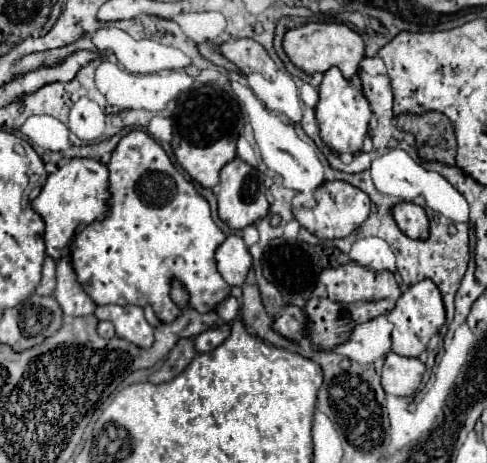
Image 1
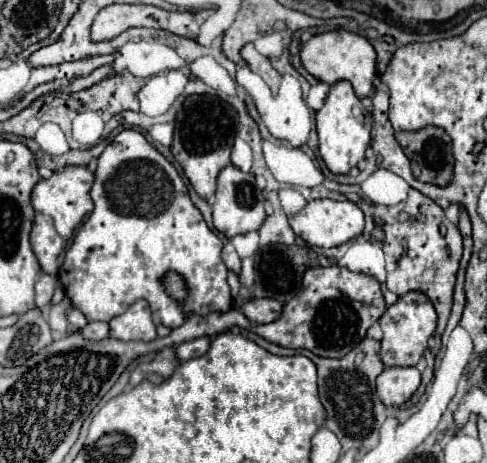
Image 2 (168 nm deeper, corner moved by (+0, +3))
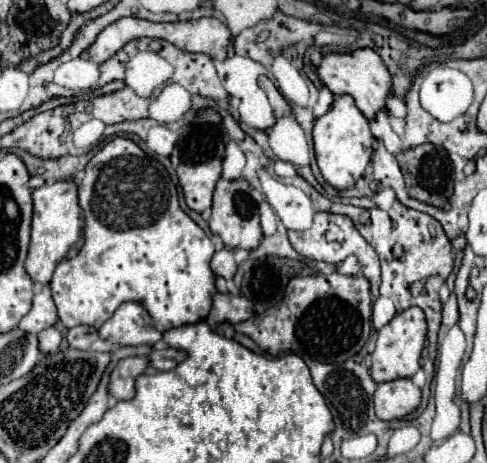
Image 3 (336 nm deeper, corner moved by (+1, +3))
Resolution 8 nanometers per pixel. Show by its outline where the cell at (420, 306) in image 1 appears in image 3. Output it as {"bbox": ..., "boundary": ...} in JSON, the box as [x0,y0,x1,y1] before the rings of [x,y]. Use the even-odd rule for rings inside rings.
{"bbox":[370,307,426,383],"boundary":[[[410,307],[398,313],[388,325],[378,331],[376,347],[372,351],[370,375],[376,383],[386,383],[394,379],[410,379],[420,369],[420,355],[426,341],[426,317],[422,309]]]}

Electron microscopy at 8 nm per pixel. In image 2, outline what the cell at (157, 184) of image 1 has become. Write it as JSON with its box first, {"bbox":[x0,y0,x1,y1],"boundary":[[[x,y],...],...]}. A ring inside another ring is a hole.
{"bbox":[59,129,233,329],"boundary":[[[123,129],[105,147],[95,171],[91,199],[95,203],[95,209],[77,231],[59,271],[59,279],[65,287],[67,297],[79,311],[87,315],[89,321],[109,321],[111,317],[127,311],[127,307],[133,305],[137,299],[149,301],[155,321],[171,329],[183,323],[185,313],[209,315],[213,311],[231,309],[233,297],[227,285],[229,271],[221,259],[223,241],[207,227],[201,211],[191,201],[187,185],[183,183],[177,169],[145,139],[143,133],[135,129]],[[167,271],[177,271],[187,281],[189,299],[183,305],[173,301],[163,291],[161,279]]]}

